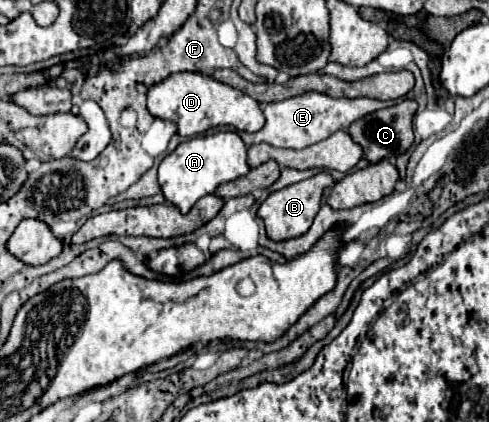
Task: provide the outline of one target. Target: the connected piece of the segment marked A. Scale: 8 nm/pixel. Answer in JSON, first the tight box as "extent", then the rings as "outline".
{"extent":[157,131,247,213],"outline":[[[217,131],[179,143],[177,149],[159,163],[157,181],[165,199],[179,207],[181,213],[187,213],[197,203],[197,199],[213,193],[221,183],[235,181],[247,173],[247,147],[241,137],[233,131]]]}

